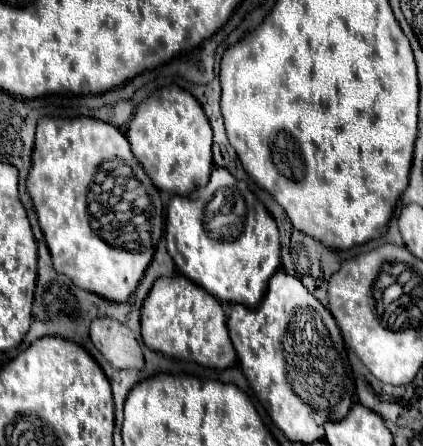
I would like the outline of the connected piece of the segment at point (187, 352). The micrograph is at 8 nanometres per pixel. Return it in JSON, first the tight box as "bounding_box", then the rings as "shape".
{"bounding_box":[142,275,236,369],"shape":[[[184,275],[158,279],[142,305],[142,339],[146,347],[174,359],[194,361],[212,369],[226,369],[236,363],[236,351],[228,337],[226,317],[218,299],[196,287]]]}

